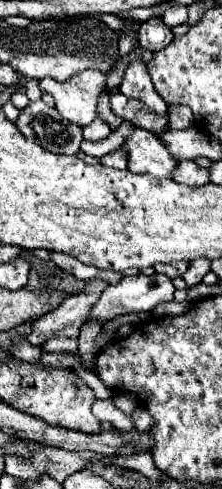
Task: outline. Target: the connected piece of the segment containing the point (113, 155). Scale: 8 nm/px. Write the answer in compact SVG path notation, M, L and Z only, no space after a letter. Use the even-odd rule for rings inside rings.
M123 147L115 149L115 151L107 153L107 155L103 155L101 163L109 165L109 167L115 167L115 169L127 169L127 151Z

